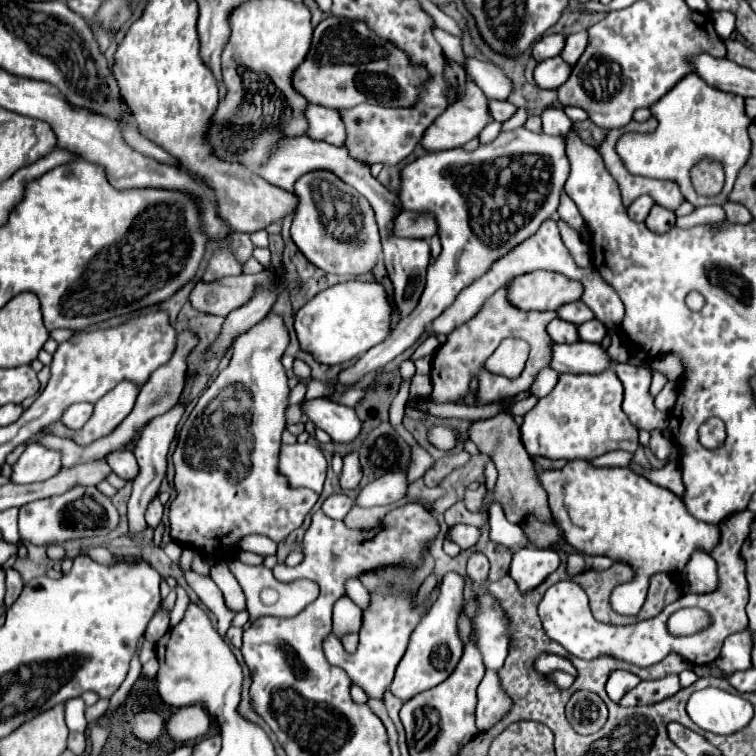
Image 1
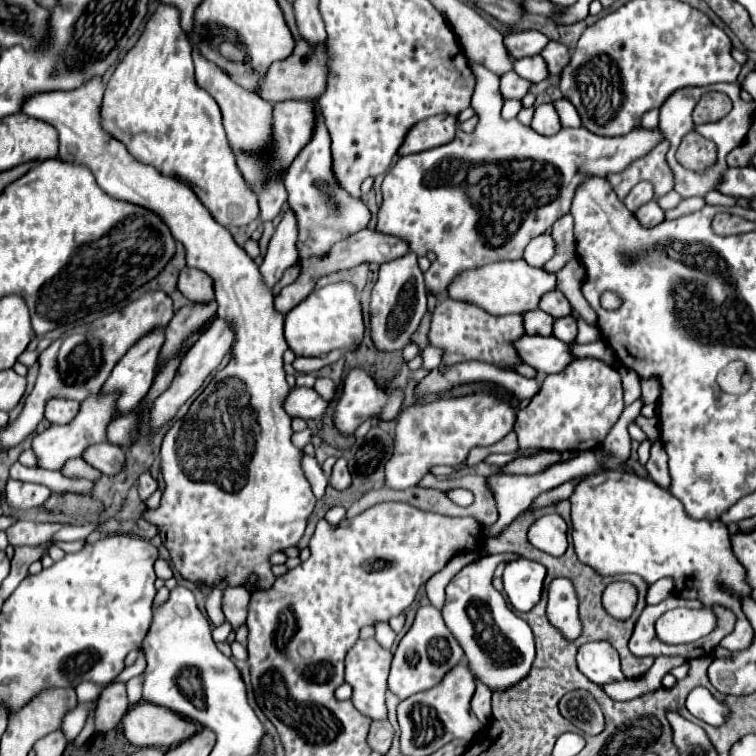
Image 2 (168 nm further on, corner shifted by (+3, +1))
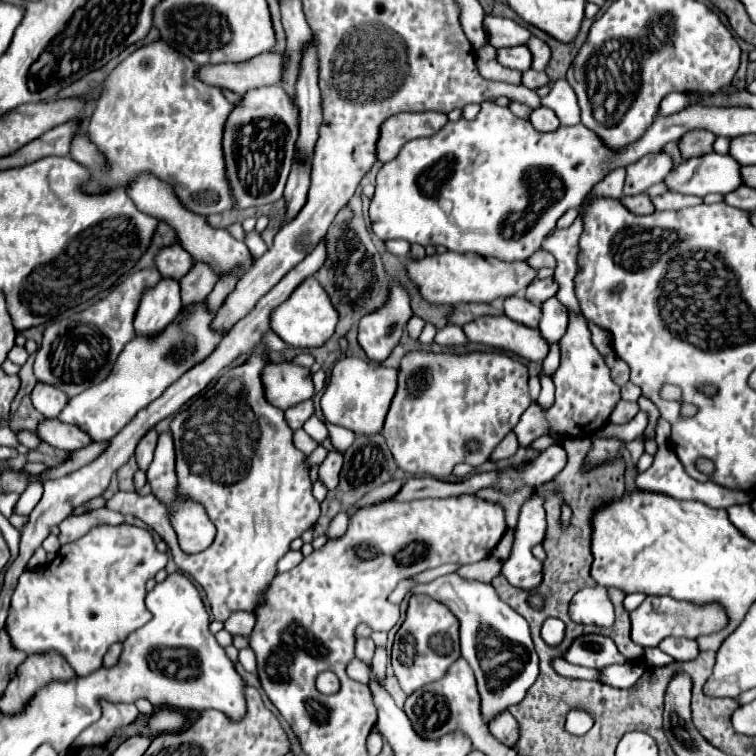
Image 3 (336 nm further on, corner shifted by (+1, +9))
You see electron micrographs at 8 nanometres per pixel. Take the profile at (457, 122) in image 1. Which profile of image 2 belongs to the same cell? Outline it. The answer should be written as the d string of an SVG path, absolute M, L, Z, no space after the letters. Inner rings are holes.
M441 114L427 118L425 122L419 122L407 136L401 146L401 154L415 154L429 150L433 146L447 144L455 138L457 134L457 116Z

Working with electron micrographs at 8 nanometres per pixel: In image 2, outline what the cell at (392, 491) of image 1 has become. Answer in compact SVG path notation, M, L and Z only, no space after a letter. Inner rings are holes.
M475 394L467 398L439 396L431 402L419 400L417 404L405 408L397 418L395 452L387 462L385 486L393 490L405 490L417 486L431 466L457 466L467 458L473 446L489 446L499 442L513 430L513 422L515 408L491 394Z

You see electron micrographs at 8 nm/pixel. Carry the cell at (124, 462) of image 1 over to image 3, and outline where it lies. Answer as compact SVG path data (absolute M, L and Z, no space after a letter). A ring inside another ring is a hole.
M45 418L43 422L39 422L37 436L41 438L41 442L45 442L53 448L59 448L59 450L67 450L67 452L75 452L75 450L91 444L91 438L87 438L87 434L83 434L83 430L79 430L77 426L71 426L71 424L63 424L57 418Z

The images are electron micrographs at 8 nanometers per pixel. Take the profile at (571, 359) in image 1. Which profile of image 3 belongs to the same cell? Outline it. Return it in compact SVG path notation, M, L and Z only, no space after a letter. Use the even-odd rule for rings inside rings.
M507 316L475 318L463 326L463 332L469 342L507 350L527 360L543 360L547 356L547 342L539 338L539 332L517 324Z

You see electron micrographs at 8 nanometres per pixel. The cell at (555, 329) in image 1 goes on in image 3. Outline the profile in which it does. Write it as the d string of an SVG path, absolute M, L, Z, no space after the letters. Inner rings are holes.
M509 296L505 298L503 302L503 310L505 310L505 316L509 316L511 320L523 324L523 326L529 326L529 328L537 328L539 324L539 306L529 302L527 298L523 296Z

